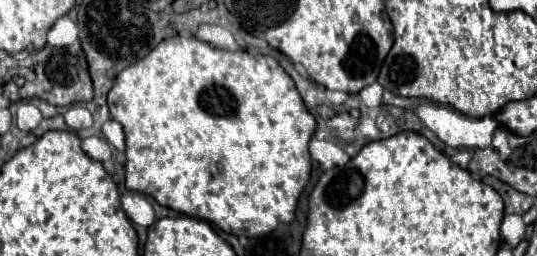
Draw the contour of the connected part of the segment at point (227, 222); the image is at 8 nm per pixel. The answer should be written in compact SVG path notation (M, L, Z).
M175 35L175 37L161 41L161 45L157 45L147 57L129 65L127 69L123 69L117 75L115 85L111 87L111 91L107 95L107 103L109 103L111 117L115 121L119 121L123 125L123 131L125 131L125 141L127 141L127 151L125 151L125 155L127 155L127 165L125 165L127 179L125 179L125 185L129 191L145 193L145 195L153 197L159 205L165 205L173 211L185 213L185 215L195 217L195 219L203 219L203 221L211 223L213 227L217 227L225 233L233 233L237 237L239 235L263 237L263 235L275 231L279 227L279 223L291 223L295 219L297 199L299 199L299 195L301 195L301 191L307 185L309 175L311 175L311 155L309 155L307 145L309 145L311 135L315 133L317 121L309 113L309 109L305 107L301 95L297 93L293 79L285 73L285 69L279 65L277 59L273 59L269 55L251 55L243 49L239 49L239 51L217 49L205 41L199 41L193 35Z

